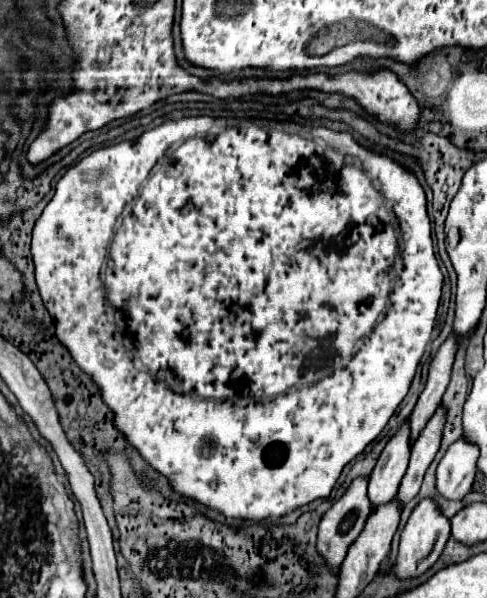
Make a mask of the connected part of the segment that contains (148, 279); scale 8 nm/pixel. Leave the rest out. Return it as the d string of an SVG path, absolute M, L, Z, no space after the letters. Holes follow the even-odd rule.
M201 116L169 120L153 130L143 132L135 142L121 142L117 146L89 154L77 166L69 168L67 174L57 182L57 190L51 202L45 206L33 228L31 254L41 298L49 314L55 318L57 338L69 348L79 368L87 372L101 388L105 404L115 412L115 426L127 436L139 454L163 476L167 476L173 484L173 490L179 494L191 496L211 508L217 508L229 518L263 520L271 516L283 516L317 498L327 498L343 466L361 454L367 444L371 444L385 428L395 408L409 392L417 364L431 340L437 304L441 298L443 274L433 252L425 192L411 172L403 170L387 156L357 146L351 134L331 132L323 125L274 120L254 124L249 120L235 122L237 124L231 128L219 128L219 124L215 124L211 132L200 136L205 128L211 128L211 118ZM353 160L359 160L359 164L353 166ZM365 172L373 172L373 182L379 182L379 188L369 180ZM383 190L393 194L393 200L389 200L395 204L395 208L391 208L391 218L385 208ZM407 224L425 224L423 240L415 236ZM399 250L403 250L403 270L395 282L395 296L391 296L389 270L393 268ZM103 252L107 252L107 284L99 280ZM379 316L383 316L381 330L375 330ZM325 366L333 370L331 376L325 376Z

